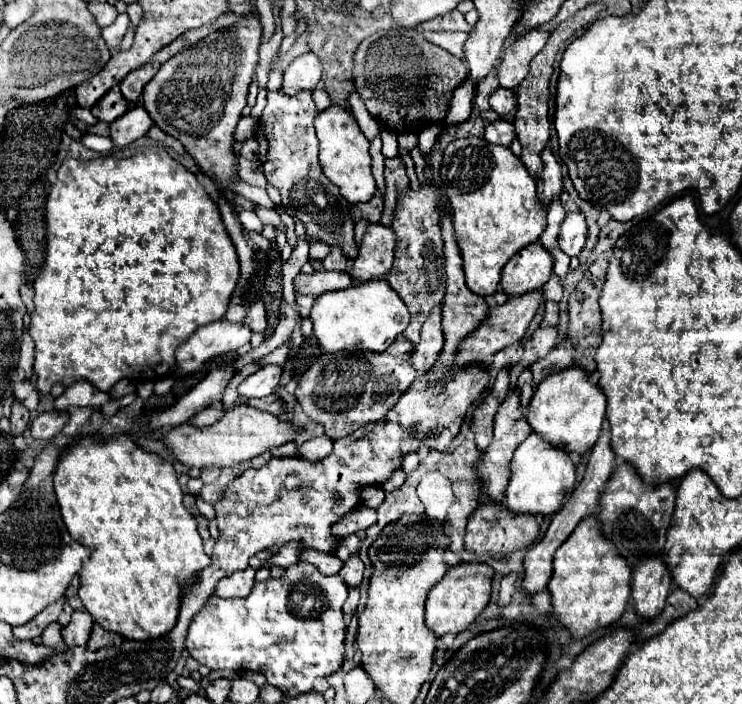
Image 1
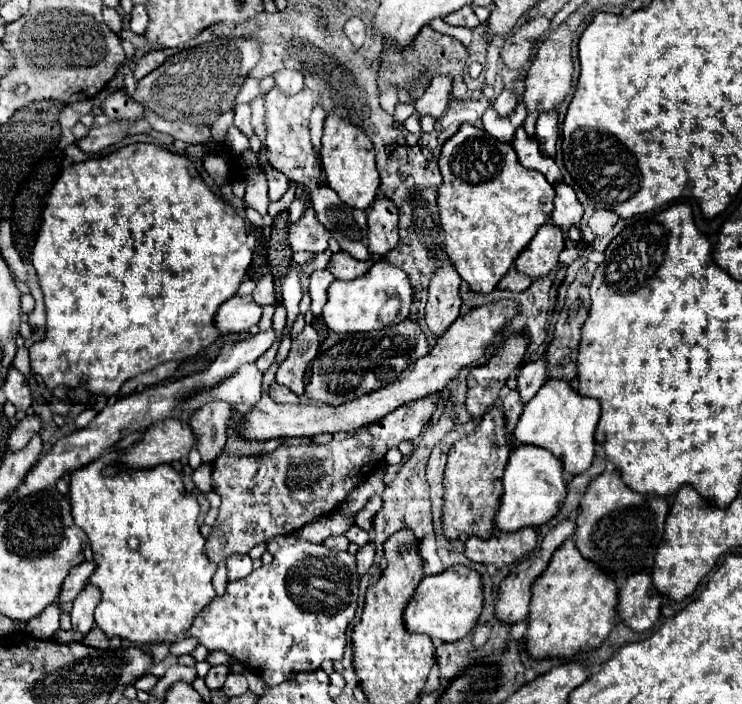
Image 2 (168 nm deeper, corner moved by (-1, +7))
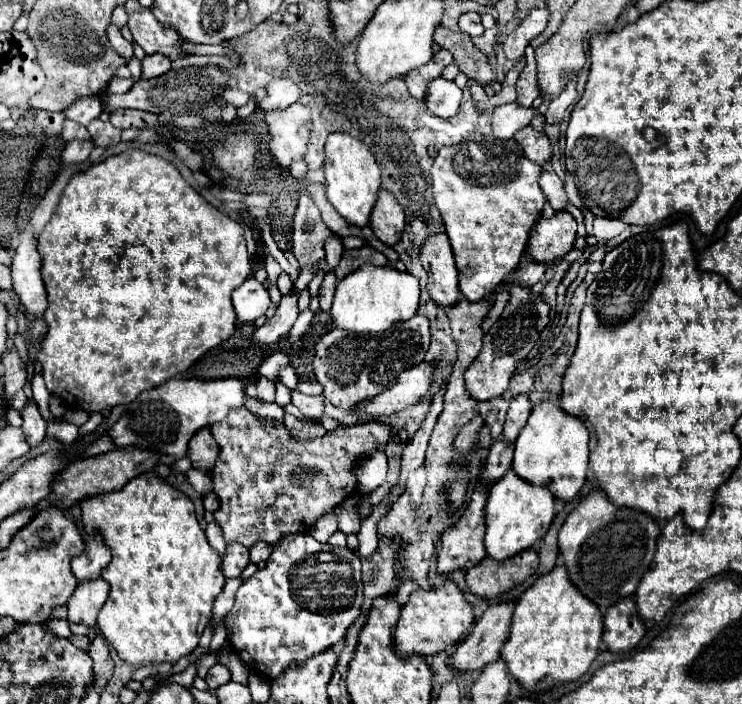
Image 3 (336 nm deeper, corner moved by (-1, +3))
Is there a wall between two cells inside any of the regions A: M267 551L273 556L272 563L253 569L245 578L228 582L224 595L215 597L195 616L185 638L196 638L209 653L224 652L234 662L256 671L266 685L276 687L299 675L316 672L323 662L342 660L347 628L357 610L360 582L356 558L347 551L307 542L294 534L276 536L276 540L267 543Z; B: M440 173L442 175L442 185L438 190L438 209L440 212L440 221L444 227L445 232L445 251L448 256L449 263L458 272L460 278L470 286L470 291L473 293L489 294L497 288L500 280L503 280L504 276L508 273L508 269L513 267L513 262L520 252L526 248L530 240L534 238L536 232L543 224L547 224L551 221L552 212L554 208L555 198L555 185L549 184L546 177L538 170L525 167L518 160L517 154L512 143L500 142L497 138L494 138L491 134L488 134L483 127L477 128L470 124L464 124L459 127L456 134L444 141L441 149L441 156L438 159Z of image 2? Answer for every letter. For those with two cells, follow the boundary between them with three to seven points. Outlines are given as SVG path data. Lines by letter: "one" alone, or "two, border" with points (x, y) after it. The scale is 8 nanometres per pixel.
A: one
B: one

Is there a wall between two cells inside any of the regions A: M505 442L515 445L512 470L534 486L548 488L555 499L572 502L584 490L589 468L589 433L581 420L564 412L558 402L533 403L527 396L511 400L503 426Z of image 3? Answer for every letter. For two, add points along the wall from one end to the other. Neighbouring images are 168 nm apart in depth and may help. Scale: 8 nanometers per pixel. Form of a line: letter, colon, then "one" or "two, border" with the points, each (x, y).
A: two, border (533, 403), (529, 415), (515, 439), (515, 444)

